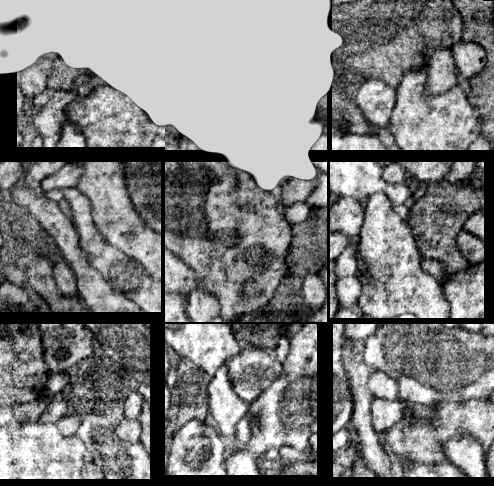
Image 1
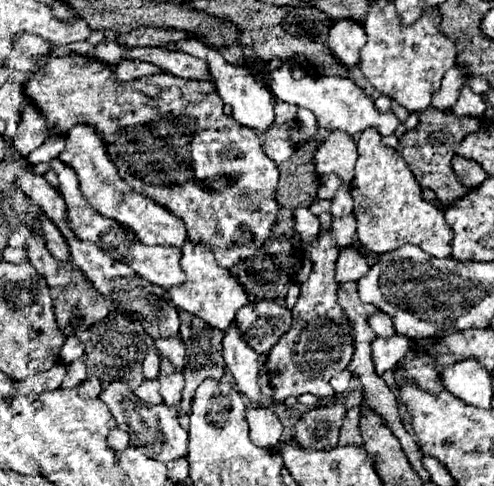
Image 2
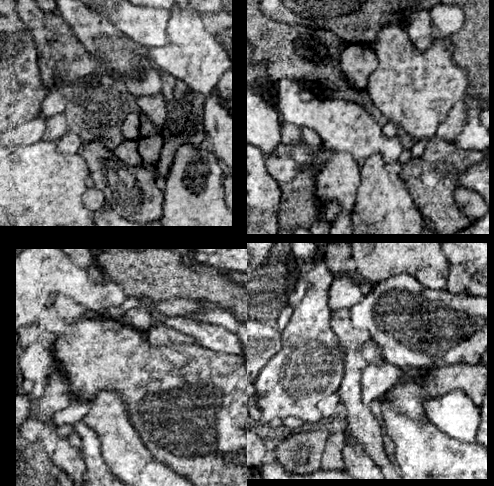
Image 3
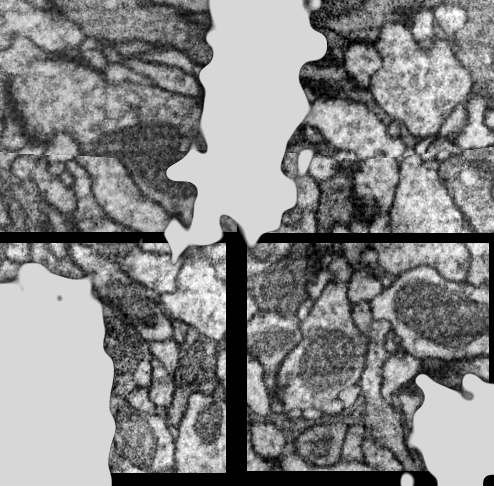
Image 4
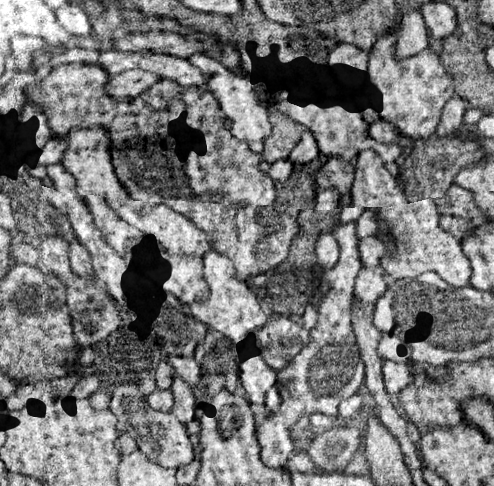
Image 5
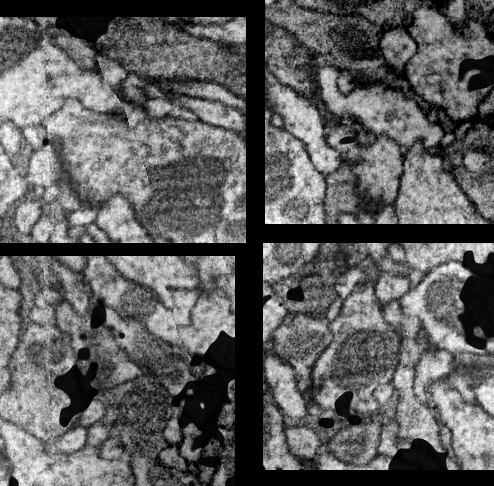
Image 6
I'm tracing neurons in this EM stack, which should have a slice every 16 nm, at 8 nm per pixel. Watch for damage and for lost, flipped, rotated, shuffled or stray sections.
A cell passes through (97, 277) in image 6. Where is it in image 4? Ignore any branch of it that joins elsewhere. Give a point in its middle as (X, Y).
(159, 272)

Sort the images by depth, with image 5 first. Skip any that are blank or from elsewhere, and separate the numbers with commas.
5, 1, 2, 3, 4, 6

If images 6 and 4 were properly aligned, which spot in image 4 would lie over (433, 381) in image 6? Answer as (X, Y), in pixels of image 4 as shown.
(400, 385)

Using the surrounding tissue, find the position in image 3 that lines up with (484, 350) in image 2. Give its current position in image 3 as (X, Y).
(472, 384)

